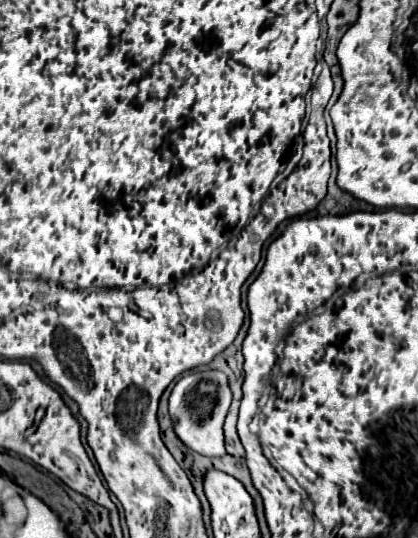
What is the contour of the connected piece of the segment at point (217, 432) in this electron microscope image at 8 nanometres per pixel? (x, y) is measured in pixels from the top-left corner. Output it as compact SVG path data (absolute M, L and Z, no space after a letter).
M203 370L203 372L193 372L183 376L175 384L169 396L169 416L181 444L191 452L197 452L207 458L225 456L223 422L225 422L229 404L231 404L231 388L223 372Z

